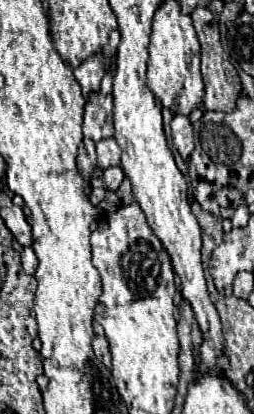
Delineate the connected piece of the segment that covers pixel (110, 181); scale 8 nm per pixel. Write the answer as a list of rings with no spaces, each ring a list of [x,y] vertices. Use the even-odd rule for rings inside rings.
[[[109,166],[109,168],[103,170],[101,178],[93,177],[91,179],[91,186],[93,188],[102,187],[105,188],[105,190],[117,192],[119,186],[121,186],[121,182],[123,182],[123,178],[125,178],[125,174],[123,174],[121,166]]]

